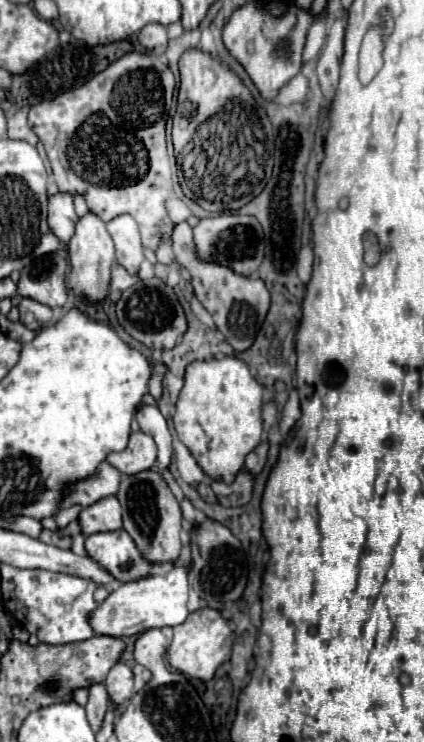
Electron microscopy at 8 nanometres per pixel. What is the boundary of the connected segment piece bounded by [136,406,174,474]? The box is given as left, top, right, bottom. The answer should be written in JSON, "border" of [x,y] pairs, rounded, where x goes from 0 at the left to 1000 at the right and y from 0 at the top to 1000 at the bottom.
{"border":[[[335,547],[321,555],[321,566],[335,577],[340,585],[354,585],[373,601],[373,636],[387,639],[401,631],[401,617],[406,617],[406,582],[382,561],[382,555],[368,547]]]}

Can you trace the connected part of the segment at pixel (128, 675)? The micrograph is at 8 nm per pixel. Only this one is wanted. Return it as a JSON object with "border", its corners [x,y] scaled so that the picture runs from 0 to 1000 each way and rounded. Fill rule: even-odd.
{"border":[[[278,892],[250,911],[245,916],[250,927],[255,927],[255,935],[259,941],[283,949],[292,946],[297,941],[311,938],[311,922],[316,922],[316,908],[311,908],[311,900],[292,892]]]}

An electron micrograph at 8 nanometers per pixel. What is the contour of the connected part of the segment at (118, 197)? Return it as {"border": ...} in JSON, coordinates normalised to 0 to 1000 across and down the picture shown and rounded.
{"border":[[[302,70],[283,81],[264,84],[250,94],[231,97],[212,111],[160,121],[118,137],[75,143],[66,154],[66,167],[108,199],[142,256],[193,261],[208,280],[222,283],[222,288],[231,288],[245,299],[278,288],[307,288],[330,305],[335,329],[358,337],[368,337],[377,321],[401,315],[410,307],[387,280],[387,270],[406,261],[406,232],[387,178],[410,116],[410,100],[373,75],[344,70]]]}

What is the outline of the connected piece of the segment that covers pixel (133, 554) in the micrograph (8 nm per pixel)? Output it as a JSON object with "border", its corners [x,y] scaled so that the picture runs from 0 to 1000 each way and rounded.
{"border":[[[297,714],[217,720],[203,725],[203,744],[212,752],[236,757],[278,784],[311,784],[354,774],[354,760],[335,757],[335,747]]]}

